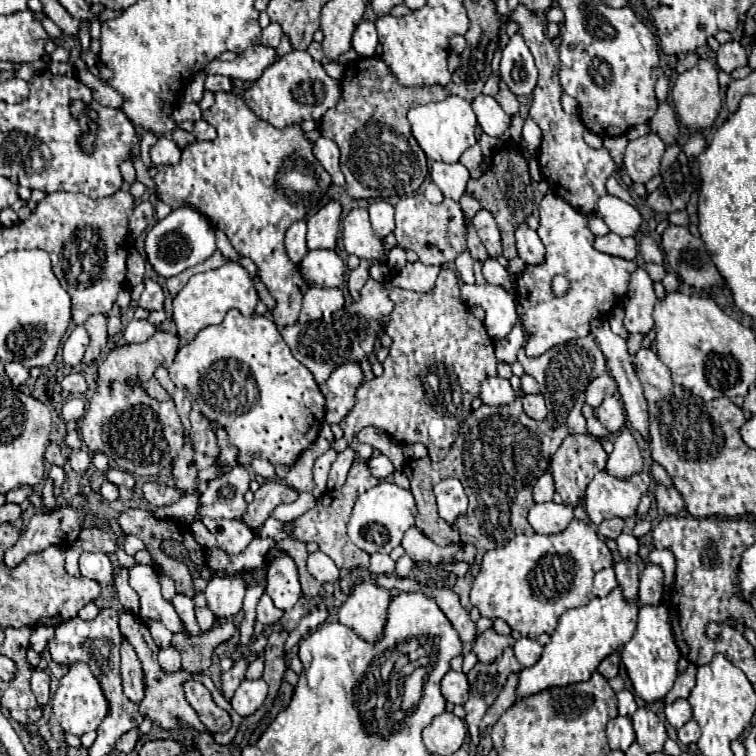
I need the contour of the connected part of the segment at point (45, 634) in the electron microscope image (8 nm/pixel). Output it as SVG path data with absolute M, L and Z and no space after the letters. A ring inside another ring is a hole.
M41 626L41 628L35 628L33 630L33 636L31 636L31 648L35 652L43 652L45 644L49 642L49 638L53 636L53 628L47 628L47 626Z

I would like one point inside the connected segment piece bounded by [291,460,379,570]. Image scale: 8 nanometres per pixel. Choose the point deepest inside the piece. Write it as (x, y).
(325, 524)

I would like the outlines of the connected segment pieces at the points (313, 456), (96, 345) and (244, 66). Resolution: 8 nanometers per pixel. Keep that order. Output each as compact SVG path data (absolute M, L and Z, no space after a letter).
M317 438L307 450L305 450L289 468L285 482L295 488L297 492L311 492L315 488L313 482L312 468L314 461L327 450L330 449L330 443L325 438Z
M91 316L85 324L83 324L91 336L91 342L87 346L87 352L83 356L83 362L95 362L101 356L101 350L107 344L107 316Z
M251 46L247 52L239 54L233 62L213 60L207 64L205 74L221 74L231 80L257 80L267 66L275 62L275 48L267 46Z

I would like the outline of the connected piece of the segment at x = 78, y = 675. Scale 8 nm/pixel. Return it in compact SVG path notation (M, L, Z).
M73 662L67 668L63 678L59 680L59 688L55 696L51 698L51 706L53 706L53 716L61 724L61 728L77 736L81 736L85 730L95 730L109 714L109 702L101 690L101 684L93 676L89 664L85 662Z

